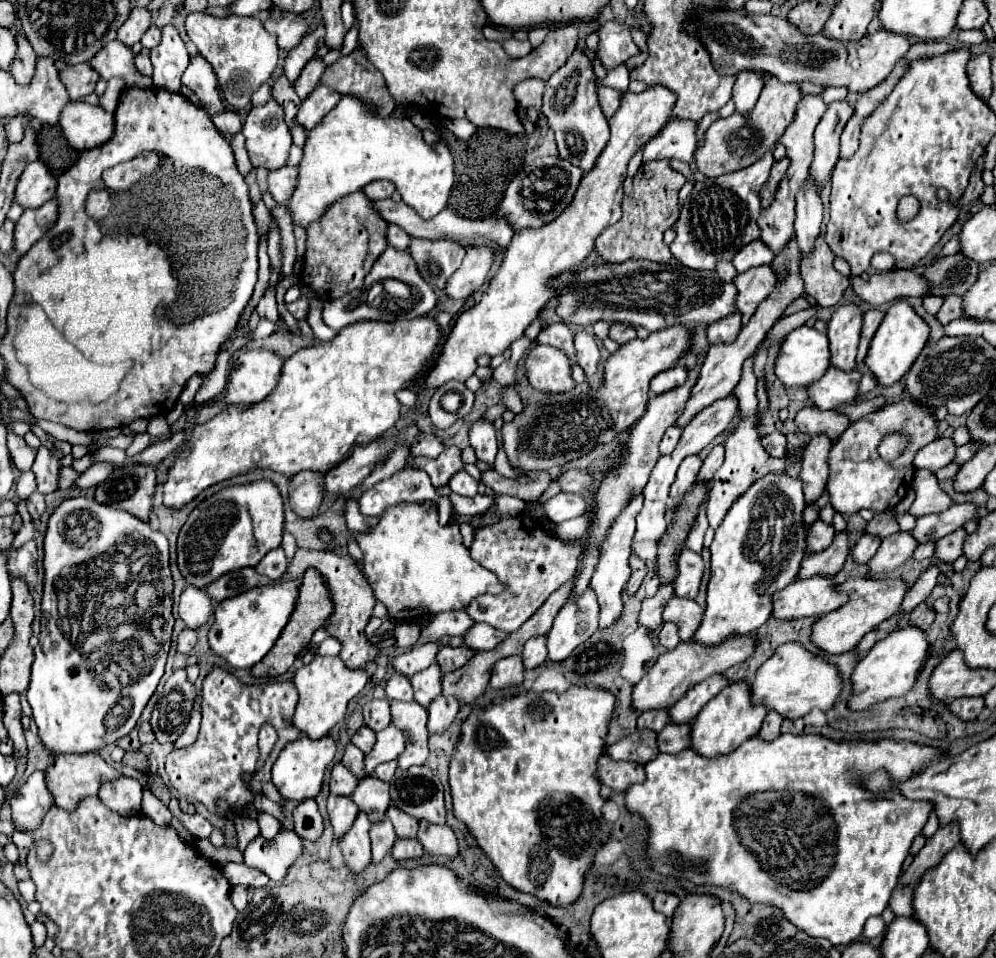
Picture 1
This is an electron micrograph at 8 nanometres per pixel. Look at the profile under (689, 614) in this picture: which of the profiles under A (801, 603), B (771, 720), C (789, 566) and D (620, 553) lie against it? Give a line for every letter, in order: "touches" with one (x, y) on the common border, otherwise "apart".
A: apart
B: apart
C: touches (698, 625)
D: apart

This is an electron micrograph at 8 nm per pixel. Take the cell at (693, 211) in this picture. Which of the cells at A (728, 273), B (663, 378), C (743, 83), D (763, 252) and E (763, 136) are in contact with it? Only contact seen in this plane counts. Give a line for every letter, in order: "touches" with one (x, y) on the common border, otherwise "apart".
A: touches (721, 261)
B: apart
C: apart
D: touches (744, 246)
E: touches (739, 169)

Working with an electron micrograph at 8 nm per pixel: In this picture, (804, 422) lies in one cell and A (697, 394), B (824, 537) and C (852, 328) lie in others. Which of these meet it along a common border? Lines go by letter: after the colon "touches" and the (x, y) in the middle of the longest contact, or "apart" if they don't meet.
A: apart
B: apart
C: apart

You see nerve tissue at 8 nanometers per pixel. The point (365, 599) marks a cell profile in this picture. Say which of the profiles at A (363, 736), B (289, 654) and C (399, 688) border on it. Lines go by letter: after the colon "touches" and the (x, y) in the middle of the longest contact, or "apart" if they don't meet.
A: apart
B: touches (327, 586)
C: apart

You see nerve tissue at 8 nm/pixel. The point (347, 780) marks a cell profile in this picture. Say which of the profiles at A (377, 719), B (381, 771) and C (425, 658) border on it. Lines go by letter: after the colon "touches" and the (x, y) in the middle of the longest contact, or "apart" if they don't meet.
A: apart
B: apart
C: apart

